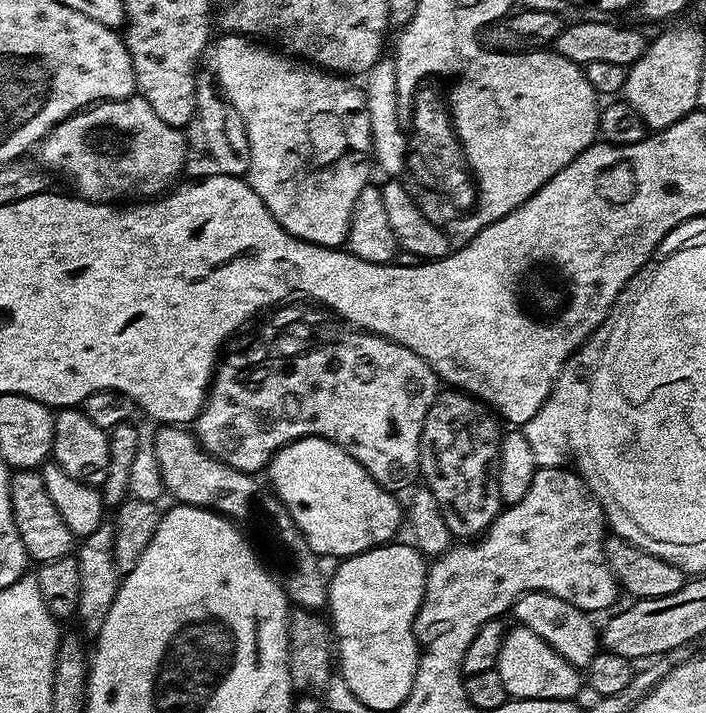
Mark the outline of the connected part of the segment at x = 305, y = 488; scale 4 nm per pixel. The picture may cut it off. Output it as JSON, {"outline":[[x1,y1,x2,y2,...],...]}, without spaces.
{"outline":[[307,436,279,448,268,462,266,475,272,483,271,491,276,499,283,502,290,518,294,518,310,550,314,550,321,558,360,556,372,548,395,541,396,531,402,528,401,501,399,504,396,501,399,499,381,486,353,456,346,454,346,450,342,450,334,442,323,440,321,436]]}

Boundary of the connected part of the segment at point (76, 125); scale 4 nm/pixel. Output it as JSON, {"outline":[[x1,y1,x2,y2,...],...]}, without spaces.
{"outline":[[133,94,124,100,102,100,55,124,38,145,38,160,45,169,57,168,68,176,76,187,75,195,83,200,155,198,181,179,180,171,188,156,184,135,181,129,162,122,140,95]]}

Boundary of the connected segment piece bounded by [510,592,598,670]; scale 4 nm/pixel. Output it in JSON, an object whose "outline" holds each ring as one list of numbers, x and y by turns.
{"outline":[[524,592,516,599,510,609,516,615,515,623,526,630,534,630,546,646,550,646,566,662,570,662,577,670,587,669,598,651,598,628,592,625,593,617,575,608,570,602,558,598,549,592]]}

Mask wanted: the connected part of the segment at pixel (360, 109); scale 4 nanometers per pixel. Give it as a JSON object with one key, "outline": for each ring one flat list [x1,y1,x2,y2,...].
{"outline":[[224,34,221,37,217,44,215,41,211,45,210,56,212,52,213,64,211,64,211,67,215,71,216,80,220,83,220,89,224,91,224,97,232,103,234,110,238,110,248,135,248,141,250,142,250,166,248,167,248,175,246,177,248,183,256,191,258,198,262,198,262,202,268,207,270,214,274,214,274,218,292,236,318,246,340,248,348,239,348,227,352,221,354,206,358,202,362,190,369,187,370,180,368,180,368,175,371,174,372,170,374,172,371,120,368,117,365,93,359,87,356,89,348,81,351,79,345,78,343,75,321,70,316,66,309,66,307,63,301,62,299,59,293,58,275,47,265,46,255,39,235,34]]}

